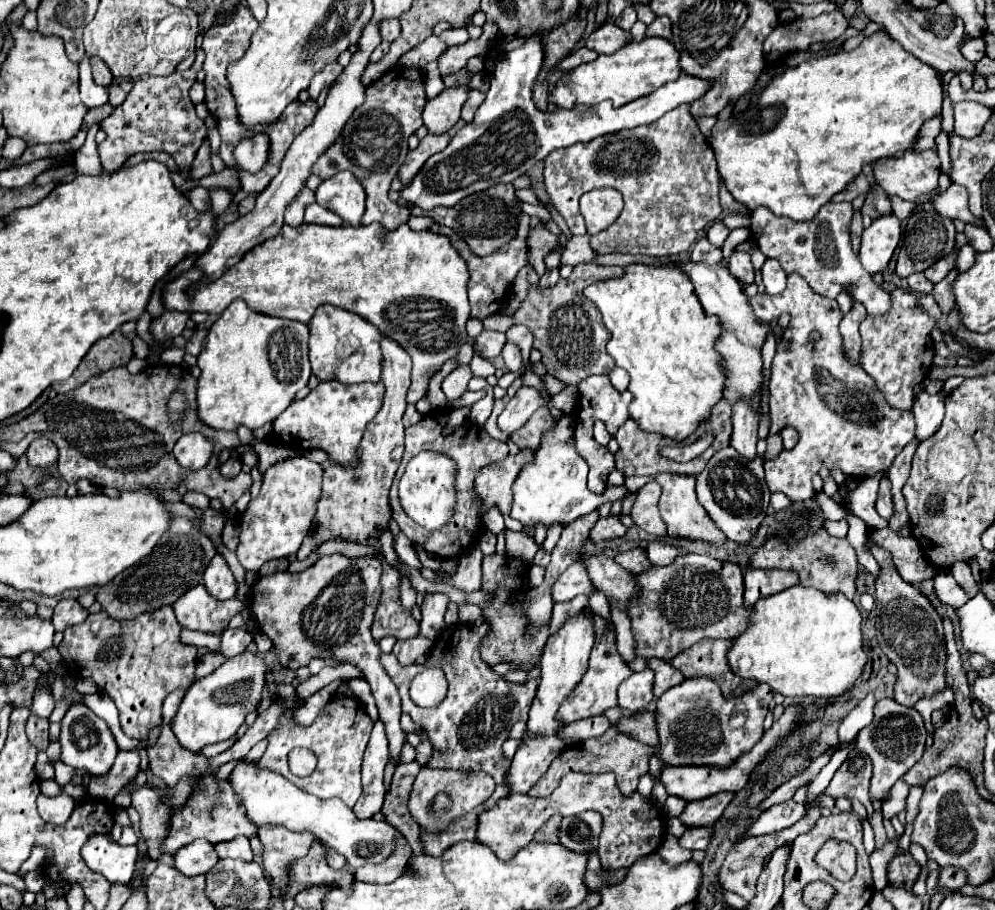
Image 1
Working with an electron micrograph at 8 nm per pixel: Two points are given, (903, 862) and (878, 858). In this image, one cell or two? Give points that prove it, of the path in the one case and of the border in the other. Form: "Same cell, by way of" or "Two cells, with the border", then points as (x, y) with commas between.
Two cells, with the border (888, 885), (887, 866), (888, 863), (892, 860), (892, 857), (894, 857), (895, 854), (897, 854)

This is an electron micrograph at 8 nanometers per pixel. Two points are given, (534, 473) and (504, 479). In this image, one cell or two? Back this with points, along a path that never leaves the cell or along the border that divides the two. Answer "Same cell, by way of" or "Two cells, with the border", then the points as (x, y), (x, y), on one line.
Two cells, with the border (526, 530), (520, 521), (510, 517), (510, 511), (513, 505), (514, 483), (522, 472), (523, 466), (529, 465), (534, 461), (535, 454)

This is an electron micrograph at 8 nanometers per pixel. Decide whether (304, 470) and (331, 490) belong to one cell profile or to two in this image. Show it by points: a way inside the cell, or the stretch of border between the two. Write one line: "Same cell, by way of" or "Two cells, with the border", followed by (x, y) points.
Two cells, with the border (296, 554), (300, 549), (303, 540), (309, 533), (309, 530), (312, 529), (315, 510), (317, 510), (317, 504), (322, 494), (324, 466)

